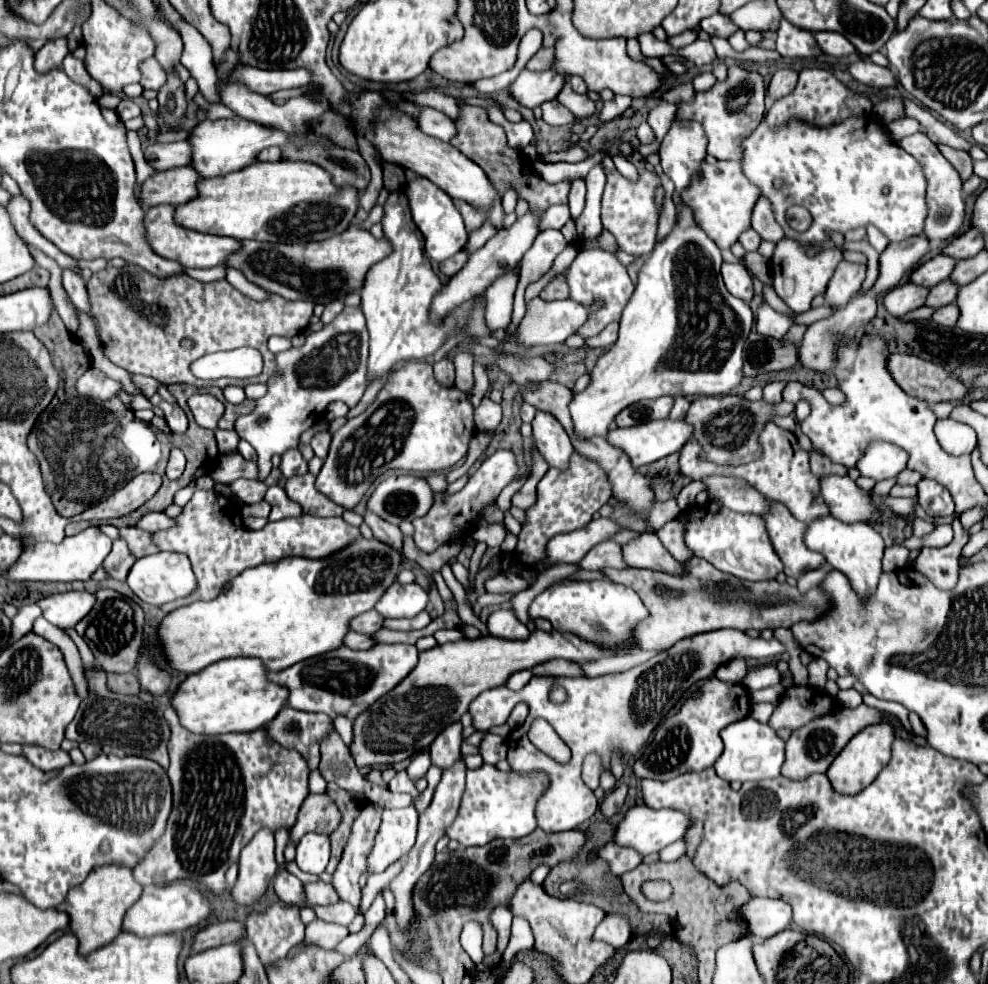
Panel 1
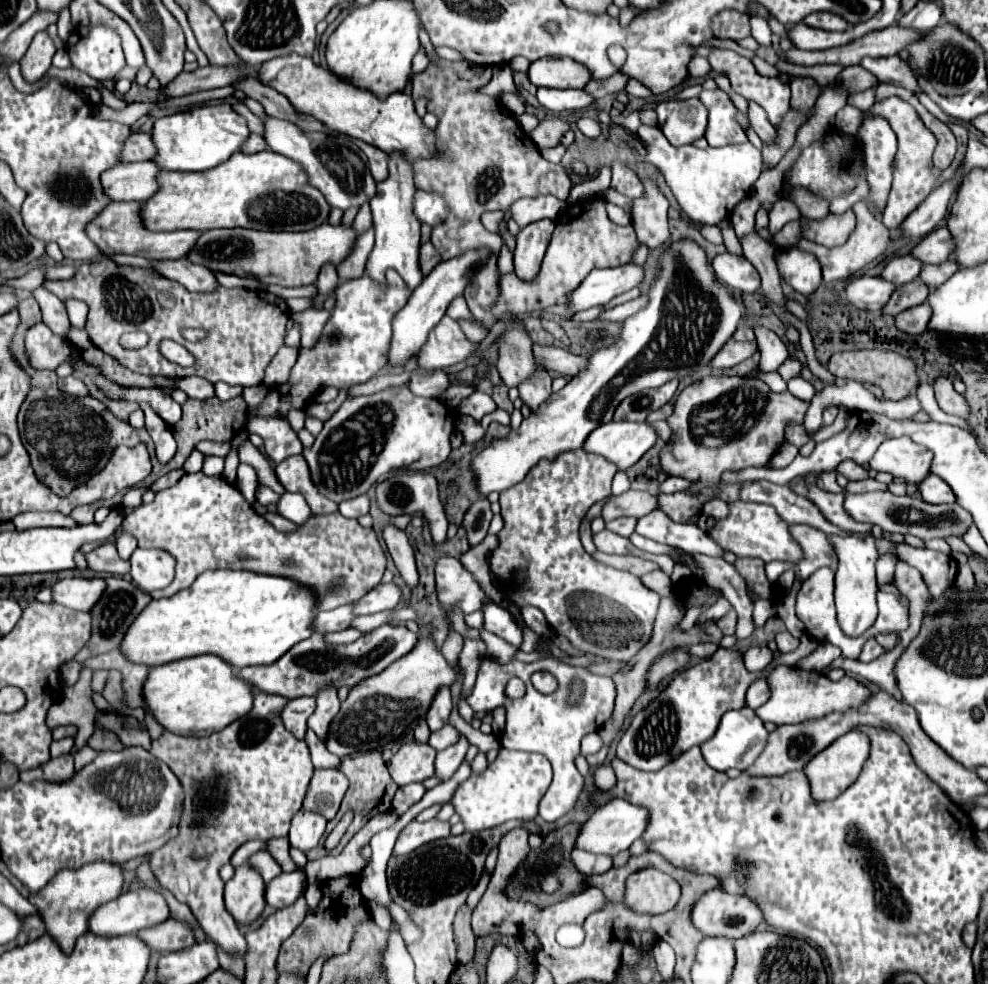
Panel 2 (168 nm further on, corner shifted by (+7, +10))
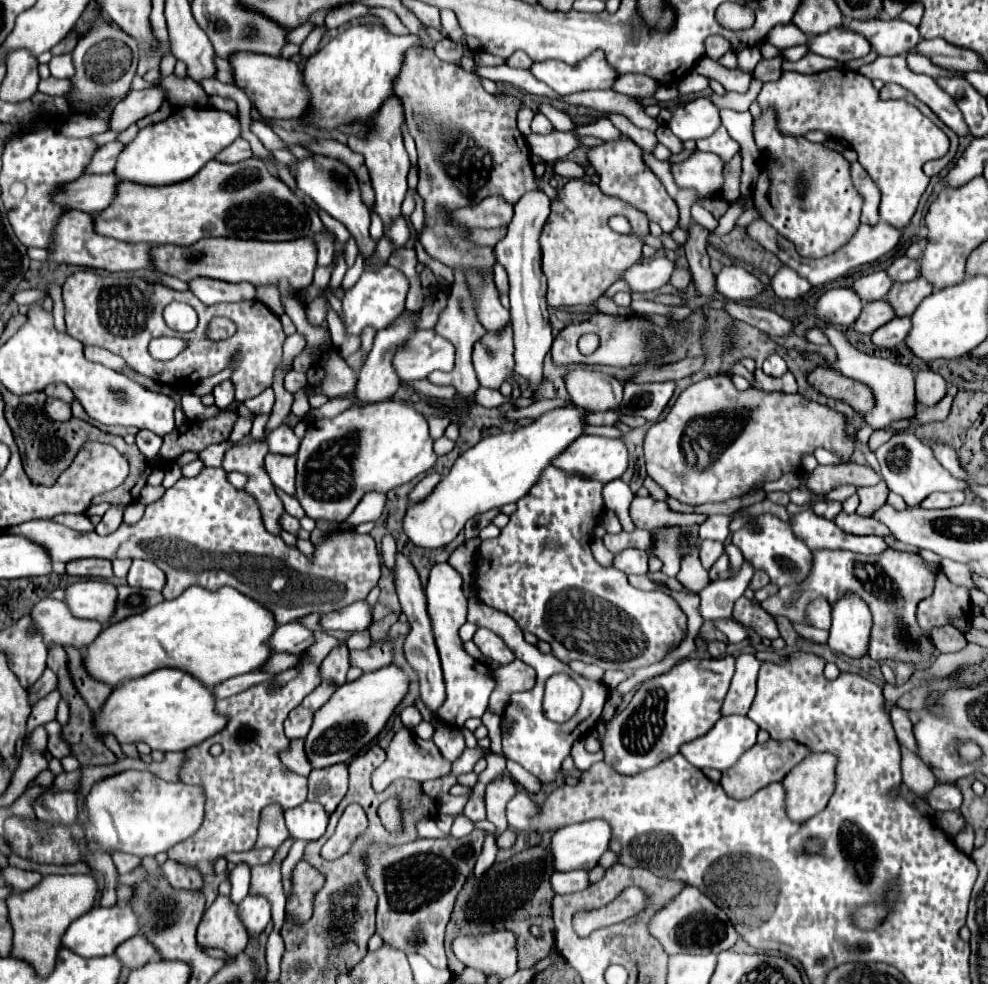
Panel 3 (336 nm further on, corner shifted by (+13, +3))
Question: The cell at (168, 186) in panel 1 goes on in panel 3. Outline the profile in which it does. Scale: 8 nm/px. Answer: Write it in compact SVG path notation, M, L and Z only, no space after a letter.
M116 173L84 175L80 181L72 181L72 185L64 189L64 201L68 201L70 209L100 213L116 199L120 181L122 179L118 179Z

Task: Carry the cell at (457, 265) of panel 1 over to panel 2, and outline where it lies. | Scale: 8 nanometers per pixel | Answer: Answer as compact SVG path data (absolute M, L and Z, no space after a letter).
M430 242L422 244L420 246L420 256L418 256L418 264L422 264L422 274L428 276L438 262L440 262L440 254L434 250L434 246Z

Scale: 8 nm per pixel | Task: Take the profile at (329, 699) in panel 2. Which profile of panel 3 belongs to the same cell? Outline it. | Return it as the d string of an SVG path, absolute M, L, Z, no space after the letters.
M340 645L340 649L332 649L332 653L328 653L328 657L320 663L320 677L324 683L342 687L346 683L348 669L348 647Z

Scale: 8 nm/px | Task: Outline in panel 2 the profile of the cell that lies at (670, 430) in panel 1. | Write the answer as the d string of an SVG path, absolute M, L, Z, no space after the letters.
M608 422L602 424L586 438L584 450L590 454L602 454L606 460L614 462L618 470L628 470L634 466L644 452L648 452L656 442L656 432L648 422Z

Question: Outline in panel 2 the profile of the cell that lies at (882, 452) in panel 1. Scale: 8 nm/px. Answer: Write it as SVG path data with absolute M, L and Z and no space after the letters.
M902 436L886 440L886 452L882 442L878 452L870 460L870 468L888 472L894 478L906 480L908 484L918 484L922 482L922 478L926 478L926 474L930 474L930 458L930 450Z

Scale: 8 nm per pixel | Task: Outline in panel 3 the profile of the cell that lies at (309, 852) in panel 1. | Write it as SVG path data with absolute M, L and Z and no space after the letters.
M304 801L302 805L284 811L284 823L294 839L316 841L326 831L328 815L324 813L322 805L316 805L312 801Z

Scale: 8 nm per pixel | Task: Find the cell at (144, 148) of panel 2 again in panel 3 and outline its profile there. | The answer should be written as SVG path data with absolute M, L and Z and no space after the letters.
M112 141L102 145L102 149L96 151L96 157L92 159L92 165L88 165L88 173L112 173L116 167L118 155L124 151L126 145L120 141Z

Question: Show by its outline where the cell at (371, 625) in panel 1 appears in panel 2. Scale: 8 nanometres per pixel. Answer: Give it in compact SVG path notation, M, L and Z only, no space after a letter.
M352 604L340 606L336 610L330 612L318 612L318 618L314 620L314 632L320 634L328 634L328 632L340 632L346 630L352 622L354 614L352 614Z

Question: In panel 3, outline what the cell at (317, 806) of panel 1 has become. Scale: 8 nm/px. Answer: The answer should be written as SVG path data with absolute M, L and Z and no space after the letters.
M334 765L324 769L314 769L308 775L308 801L320 803L326 813L334 813L348 789L348 767Z

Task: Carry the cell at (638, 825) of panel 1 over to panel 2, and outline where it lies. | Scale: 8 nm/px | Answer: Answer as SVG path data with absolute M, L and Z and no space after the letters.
M614 798L612 802L604 804L602 808L598 808L584 824L582 830L578 832L576 838L576 848L586 850L590 854L606 854L606 856L616 856L622 850L628 850L630 844L634 840L638 840L642 836L642 832L646 830L648 824L648 814L644 808L634 806L626 800Z

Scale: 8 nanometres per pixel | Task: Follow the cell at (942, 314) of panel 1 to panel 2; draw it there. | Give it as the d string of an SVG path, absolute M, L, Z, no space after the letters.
M920 304L898 314L894 318L894 324L904 334L922 334L926 330L926 324L930 322L930 316L932 316L932 308L928 304Z

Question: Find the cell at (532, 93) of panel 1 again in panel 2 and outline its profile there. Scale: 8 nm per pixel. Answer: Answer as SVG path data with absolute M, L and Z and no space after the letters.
M540 58L530 64L528 76L532 84L548 88L584 88L592 80L590 70L572 58Z

